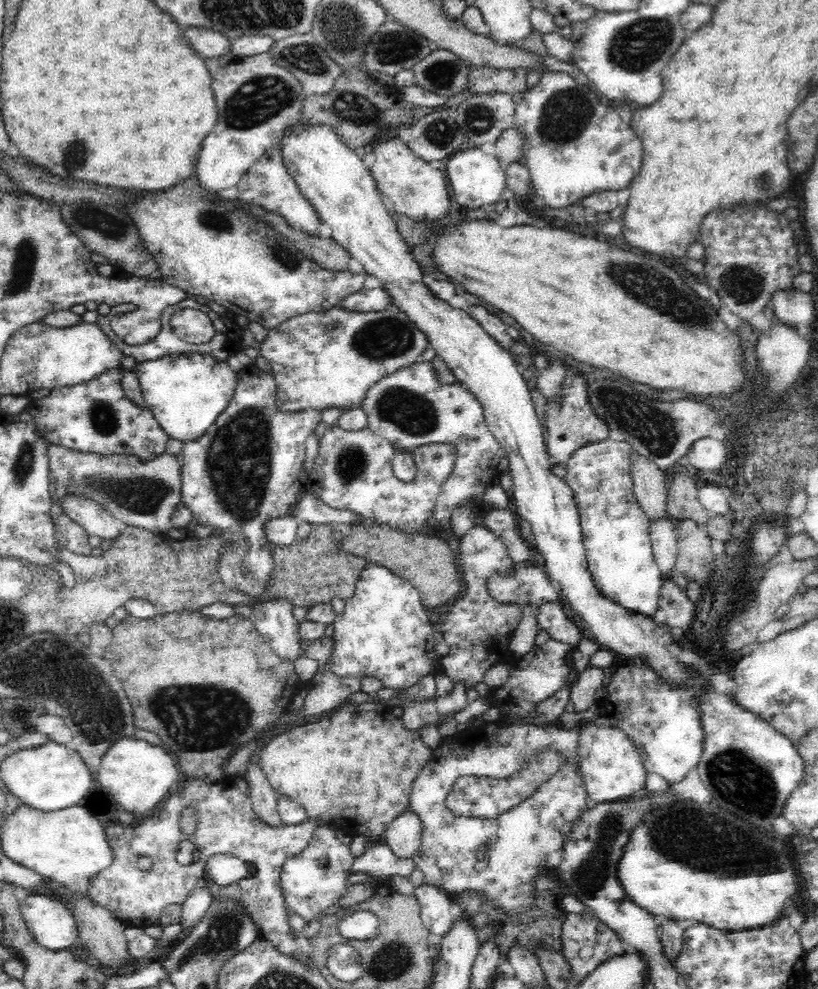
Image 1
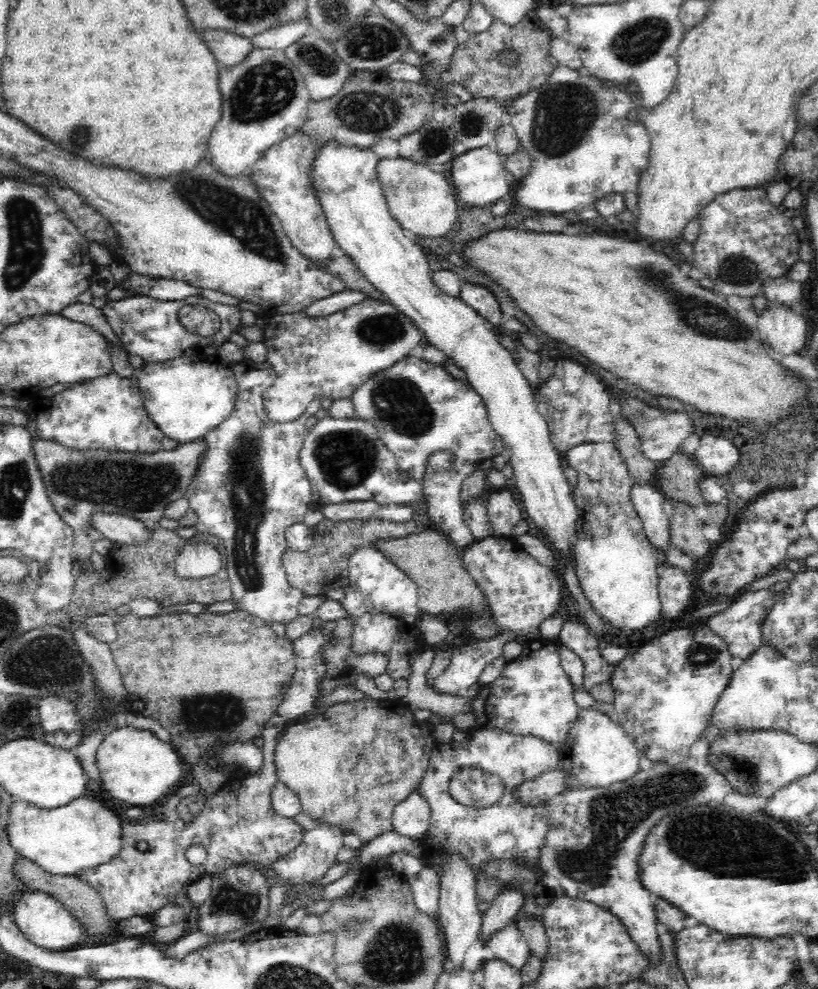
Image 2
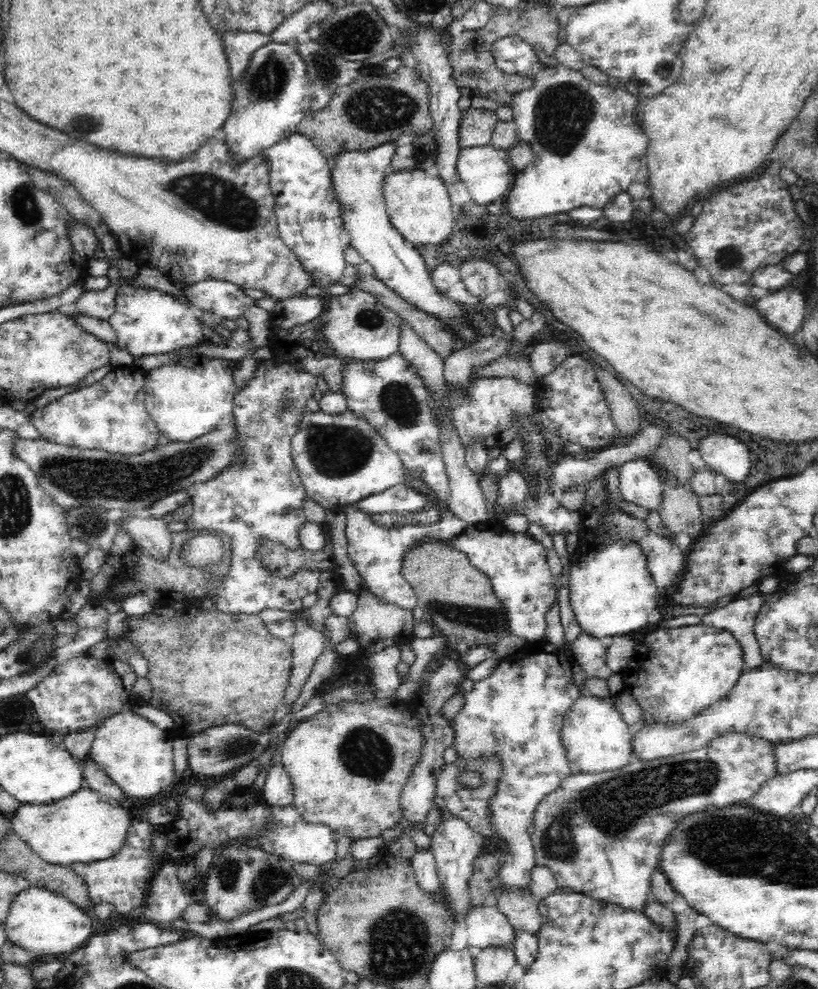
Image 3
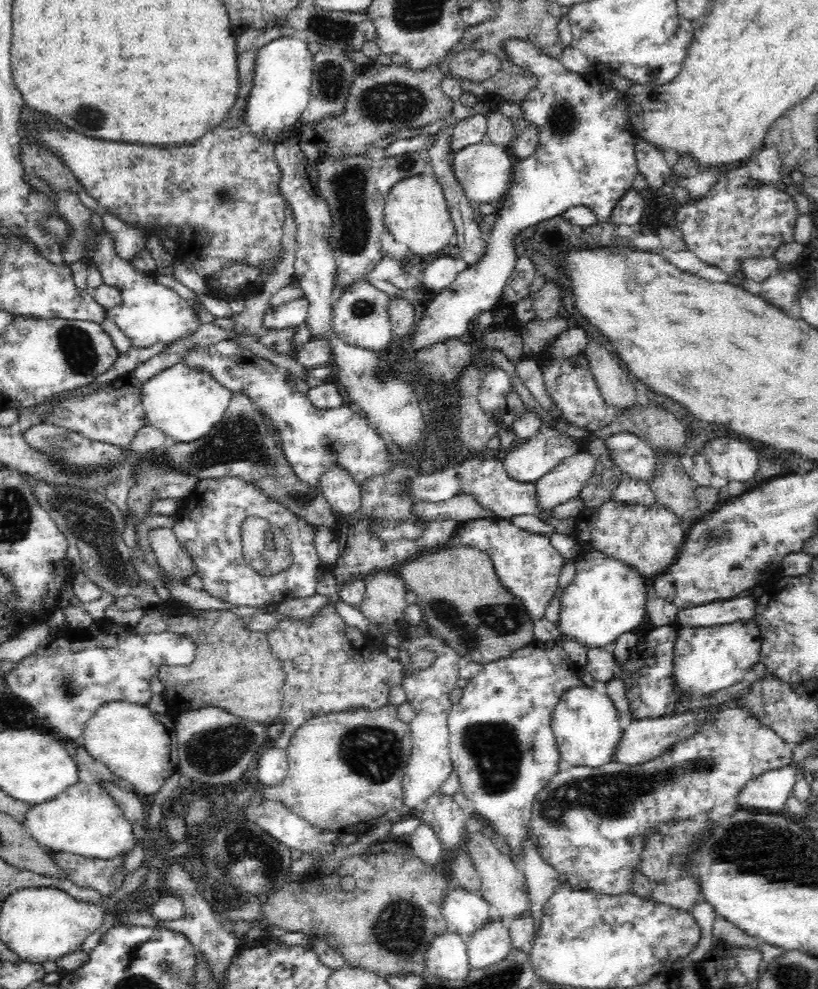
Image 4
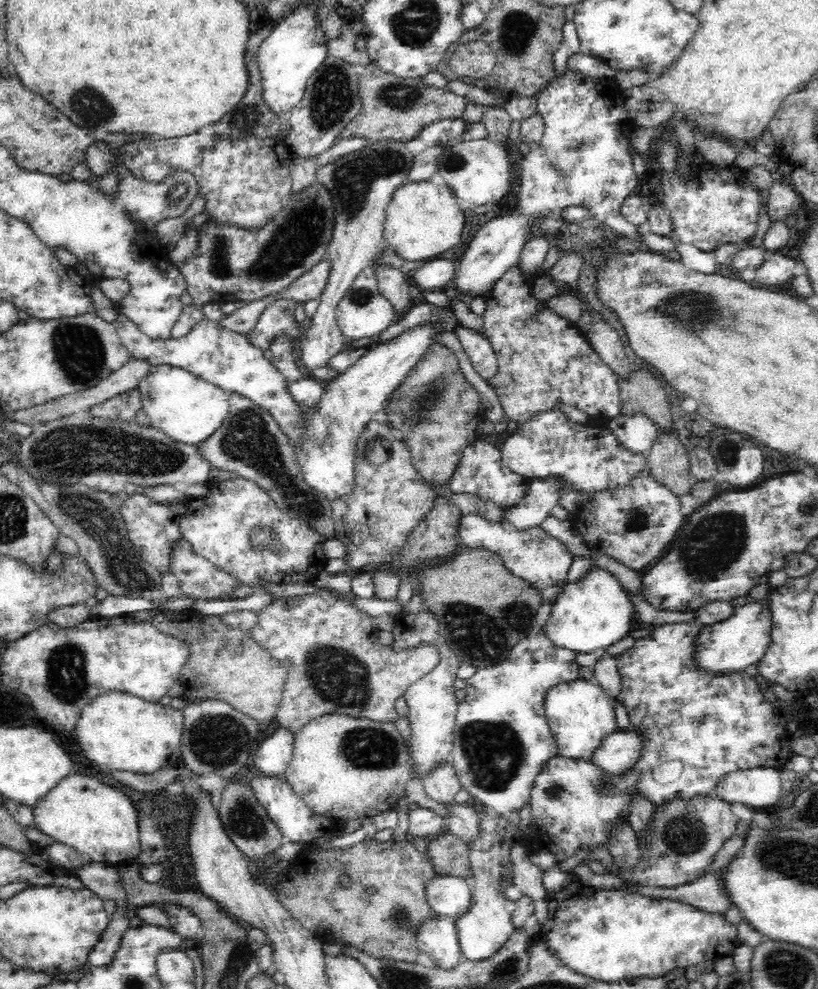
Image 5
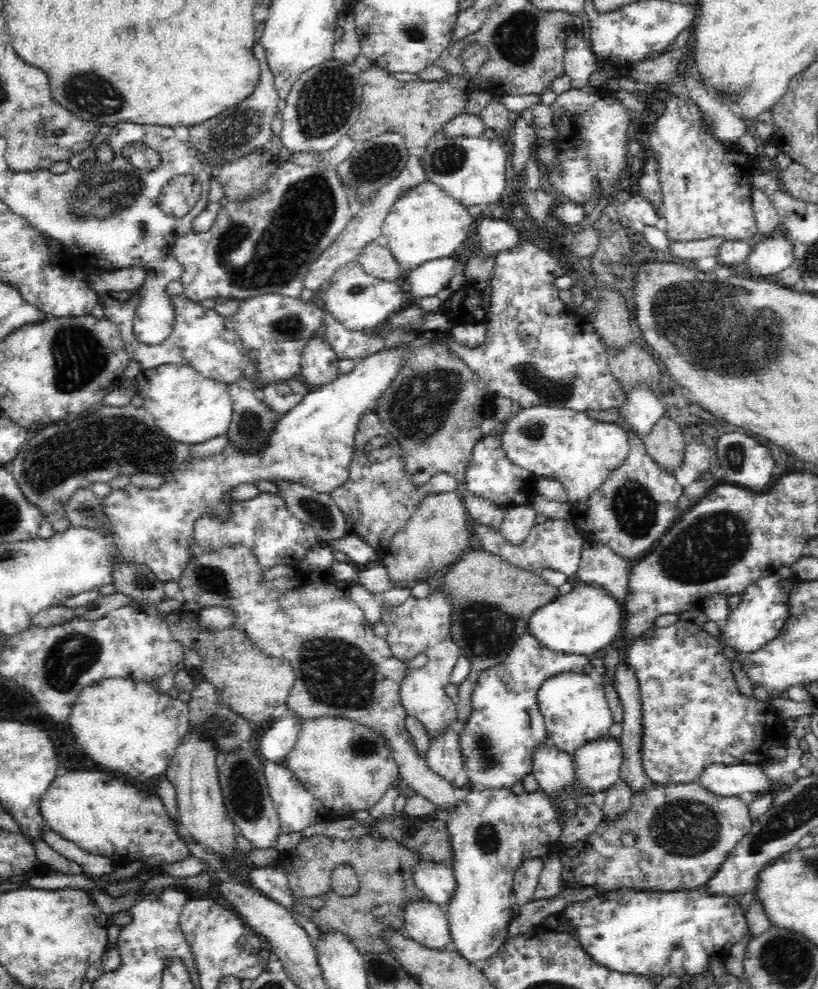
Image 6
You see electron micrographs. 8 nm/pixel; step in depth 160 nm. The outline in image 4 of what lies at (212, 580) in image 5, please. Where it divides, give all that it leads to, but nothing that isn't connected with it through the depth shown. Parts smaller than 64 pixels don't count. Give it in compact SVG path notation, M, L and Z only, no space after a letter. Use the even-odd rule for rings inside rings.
M156 527L149 530L147 537L162 569L182 578L196 574L192 568L192 557L184 551L173 529Z

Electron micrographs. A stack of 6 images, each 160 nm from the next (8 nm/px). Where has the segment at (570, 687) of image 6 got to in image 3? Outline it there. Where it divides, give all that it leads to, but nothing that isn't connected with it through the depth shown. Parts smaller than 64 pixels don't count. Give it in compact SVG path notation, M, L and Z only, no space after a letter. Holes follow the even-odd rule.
M578 695L576 702L565 711L560 736L572 775L601 774L631 764L632 736L628 733L628 724L612 704L612 697Z

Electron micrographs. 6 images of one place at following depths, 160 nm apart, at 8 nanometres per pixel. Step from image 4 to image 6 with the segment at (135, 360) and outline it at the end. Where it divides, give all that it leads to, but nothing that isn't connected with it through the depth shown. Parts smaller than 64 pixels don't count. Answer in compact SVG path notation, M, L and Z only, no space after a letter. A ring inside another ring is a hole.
M291 159L279 162L278 166L272 170L272 174L265 179L257 190L252 190L252 194L248 194L246 199L236 199L228 202L220 209L214 224L207 231L190 231L183 237L177 238L172 247L172 254L176 257L176 261L183 267L183 276L181 279L184 286L184 297L192 300L192 302L200 305L204 300L226 297L228 299L246 299L249 296L264 294L282 294L292 298L299 298L303 290L304 280L309 272L310 266L316 261L316 258L322 254L322 251L334 240L336 236L344 230L349 218L352 218L355 210L351 206L349 200L349 191L343 185L335 167L324 163L313 163L312 166L298 166Z

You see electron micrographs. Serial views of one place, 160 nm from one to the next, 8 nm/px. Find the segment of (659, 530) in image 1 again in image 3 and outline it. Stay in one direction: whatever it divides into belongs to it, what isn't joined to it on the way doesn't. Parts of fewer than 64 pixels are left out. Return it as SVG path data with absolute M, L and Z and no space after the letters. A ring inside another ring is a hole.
M628 460L618 466L619 490L624 500L659 512L662 504L662 477L652 460Z

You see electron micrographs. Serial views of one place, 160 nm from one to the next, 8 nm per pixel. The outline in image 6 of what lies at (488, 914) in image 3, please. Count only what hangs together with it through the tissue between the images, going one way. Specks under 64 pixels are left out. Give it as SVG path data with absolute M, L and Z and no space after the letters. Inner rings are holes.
M421 859L414 866L414 883L423 898L432 904L448 904L457 890L457 881L450 862Z

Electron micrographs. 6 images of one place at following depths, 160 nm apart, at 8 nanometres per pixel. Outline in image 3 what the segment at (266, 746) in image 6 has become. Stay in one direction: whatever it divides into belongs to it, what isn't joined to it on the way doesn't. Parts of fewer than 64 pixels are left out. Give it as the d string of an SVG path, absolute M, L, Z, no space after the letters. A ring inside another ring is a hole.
M279 760L269 768L262 797L268 806L290 807L293 805L291 779L288 773L284 771L284 765Z

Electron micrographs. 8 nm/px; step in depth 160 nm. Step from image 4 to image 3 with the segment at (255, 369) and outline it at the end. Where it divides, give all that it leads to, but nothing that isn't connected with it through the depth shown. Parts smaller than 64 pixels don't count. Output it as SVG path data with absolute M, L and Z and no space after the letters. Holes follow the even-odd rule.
M351 411L330 415L306 412L296 424L291 453L306 491L306 498L327 510L340 510L348 502L380 494L406 482L406 470L398 453L380 436L366 418Z

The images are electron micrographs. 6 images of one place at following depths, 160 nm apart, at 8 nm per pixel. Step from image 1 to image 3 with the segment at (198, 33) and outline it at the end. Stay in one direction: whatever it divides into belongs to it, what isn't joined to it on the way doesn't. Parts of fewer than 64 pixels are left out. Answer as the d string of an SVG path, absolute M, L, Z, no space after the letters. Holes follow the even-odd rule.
M230 31L219 35L230 64L229 74L236 81L242 78L243 72L248 68L256 50L271 41L270 34L260 34L256 31Z

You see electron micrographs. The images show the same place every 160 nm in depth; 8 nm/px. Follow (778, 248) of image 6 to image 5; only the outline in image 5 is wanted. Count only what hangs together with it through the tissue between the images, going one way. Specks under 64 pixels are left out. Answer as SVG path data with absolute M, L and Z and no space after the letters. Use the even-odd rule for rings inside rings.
M779 250L766 252L765 262L756 268L755 281L760 286L787 289L788 284L799 274L800 263Z

